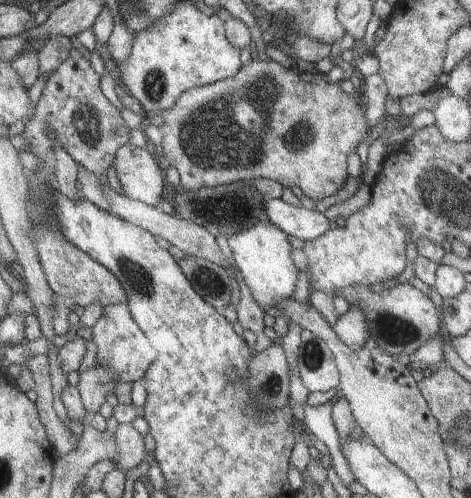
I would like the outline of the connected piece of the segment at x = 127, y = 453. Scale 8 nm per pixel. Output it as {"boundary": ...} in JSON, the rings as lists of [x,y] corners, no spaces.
{"boundary":[[[133,423],[115,424],[114,429],[118,450],[117,464],[126,473],[145,459],[147,451],[143,437],[136,431]]]}

